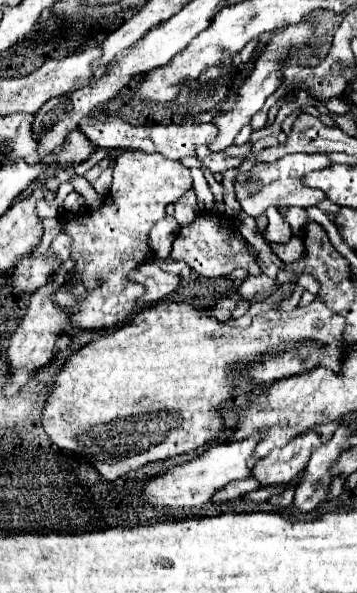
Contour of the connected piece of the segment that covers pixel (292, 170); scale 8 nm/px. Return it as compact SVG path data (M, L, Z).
M294 153L284 155L282 159L274 163L258 163L254 169L240 173L236 179L236 197L242 205L242 211L246 211L250 217L262 215L270 205L272 207L284 207L284 205L298 205L298 207L312 207L326 199L322 191L302 185L302 179L312 173L330 167L332 161L324 153Z

